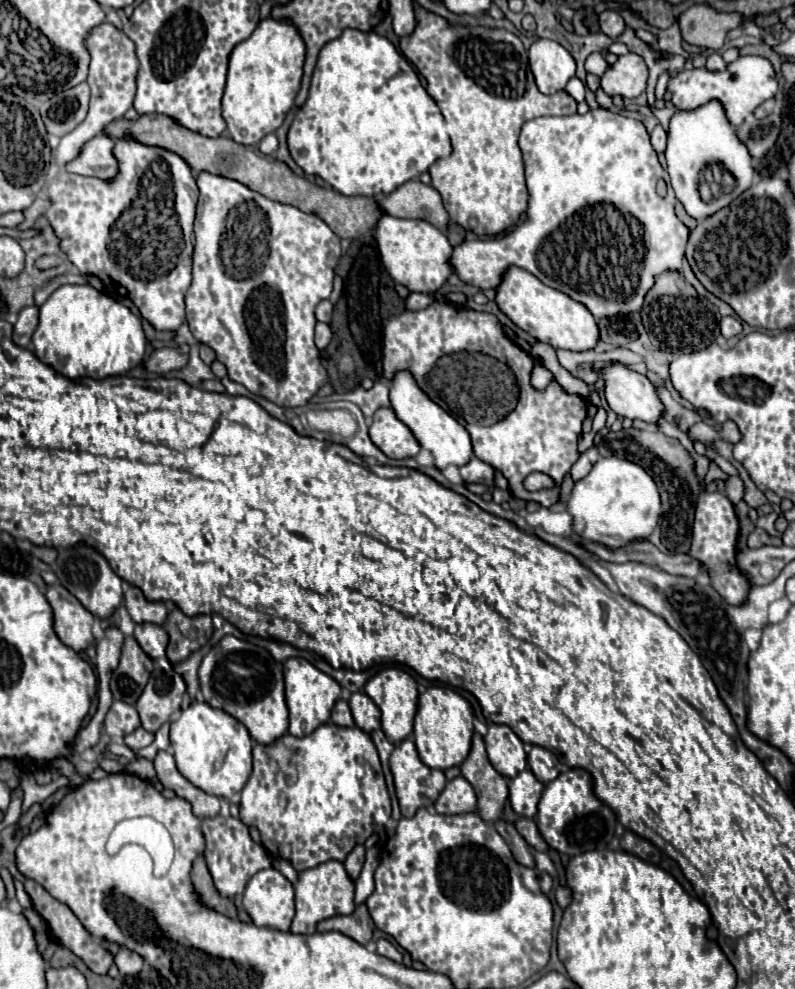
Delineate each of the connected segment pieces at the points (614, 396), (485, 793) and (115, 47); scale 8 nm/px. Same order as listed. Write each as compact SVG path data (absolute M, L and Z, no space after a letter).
M620 364L604 368L608 406L622 418L642 420L656 426L664 414L664 406L656 394L654 384L638 372Z
M474 734L472 750L460 768L462 768L462 776L476 790L480 818L484 822L496 822L502 816L502 808L508 798L508 784L504 776L500 776L492 768L480 734Z
M104 22L100 26L96 26L86 42L88 50L90 50L90 72L88 72L88 84L92 90L92 98L90 98L90 110L86 120L76 126L68 136L64 136L56 148L54 154L54 162L58 166L66 166L68 162L72 162L82 146L92 140L98 134L104 134L106 126L112 120L118 120L124 116L124 112L128 108L132 108L132 100L136 94L136 74L138 74L138 58L136 58L136 44L118 28L114 28L112 24Z

